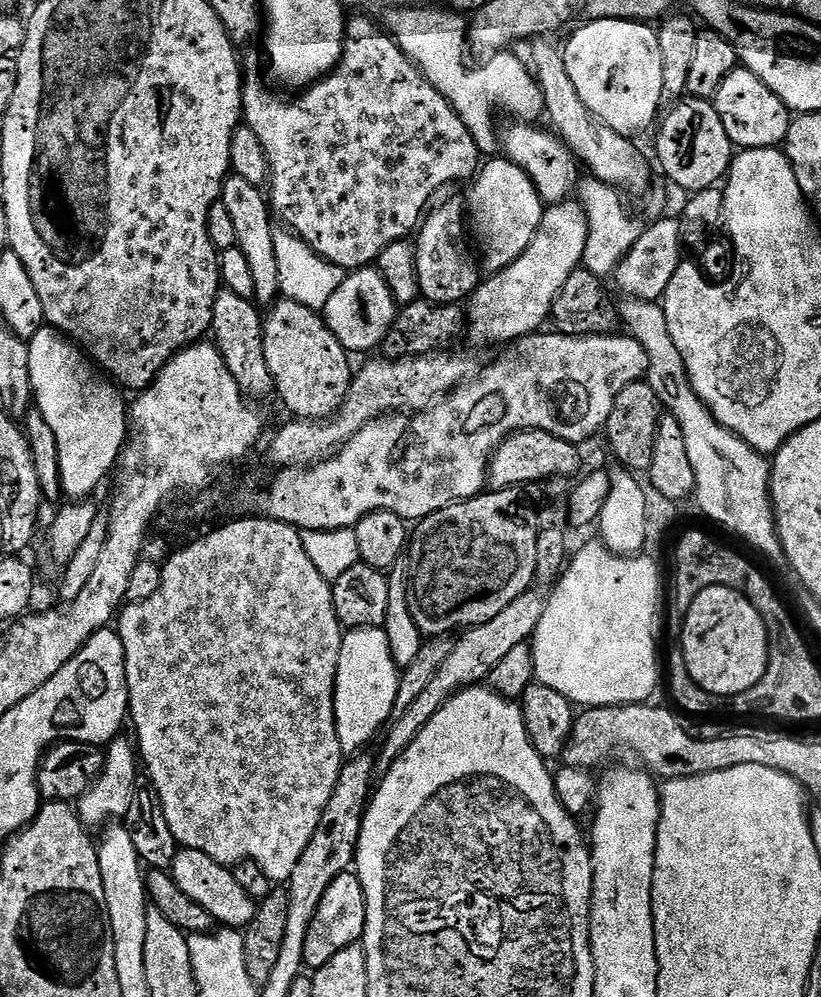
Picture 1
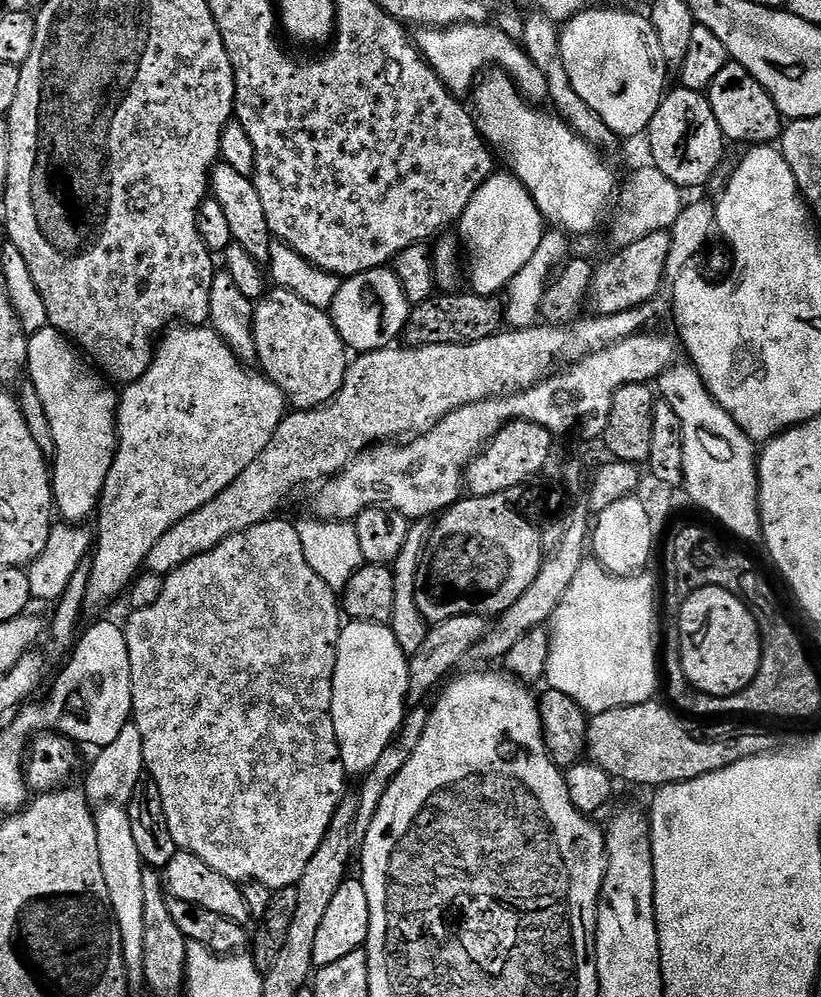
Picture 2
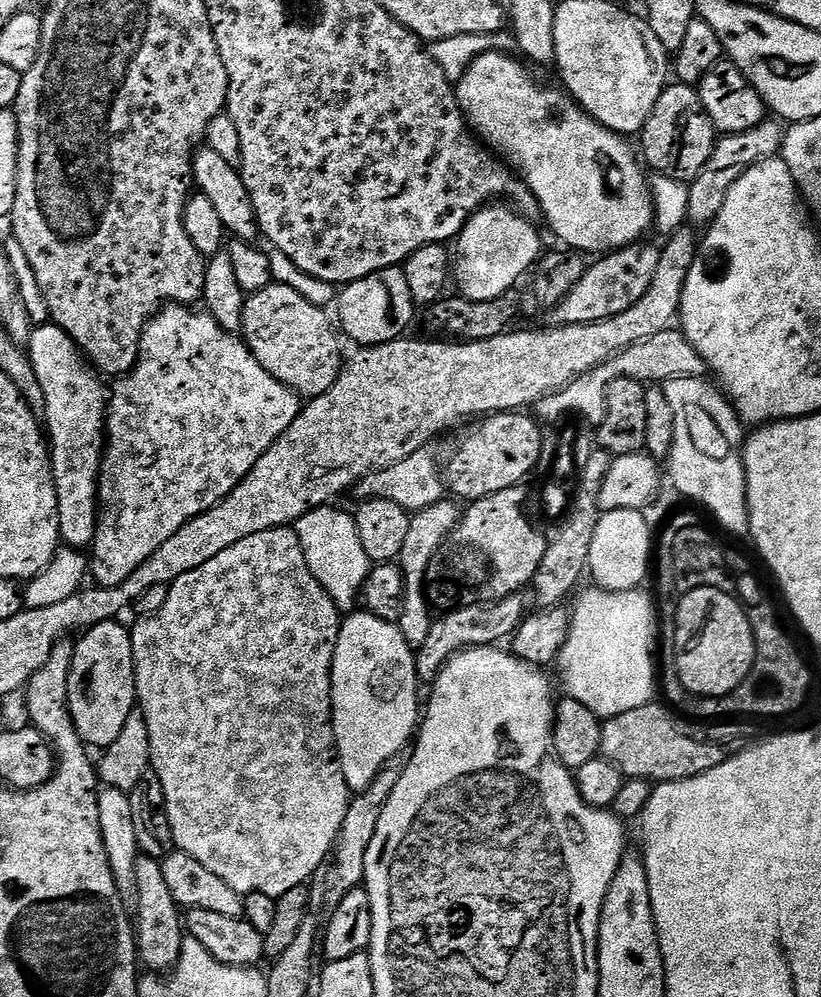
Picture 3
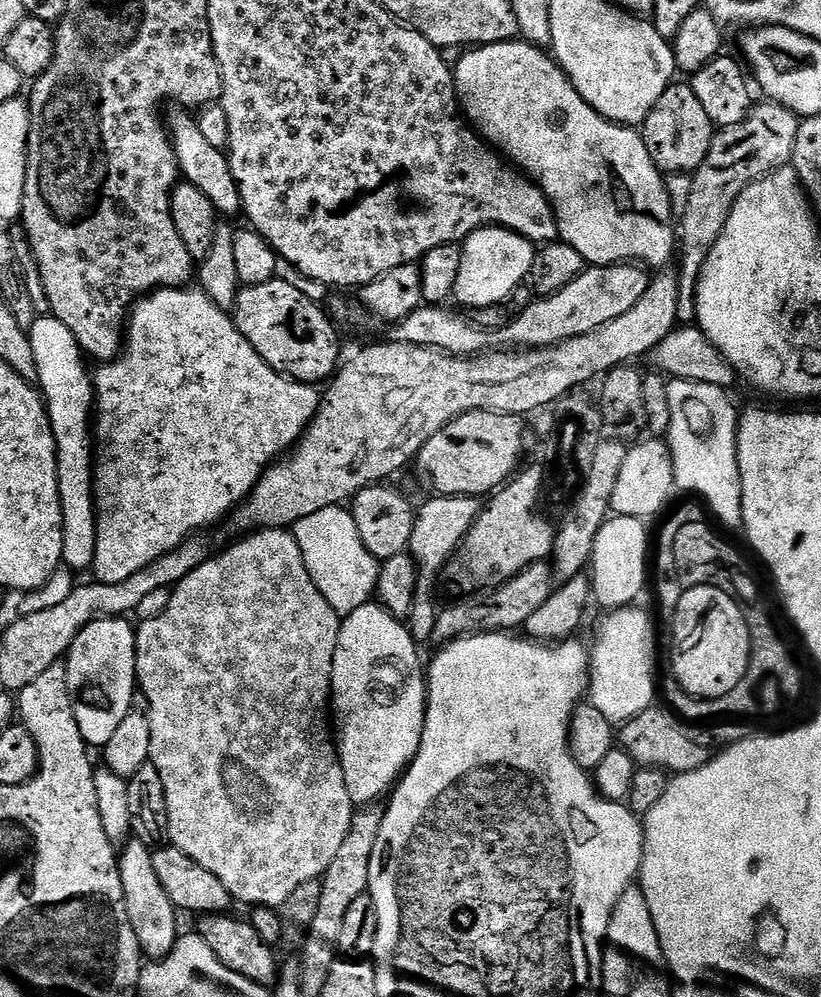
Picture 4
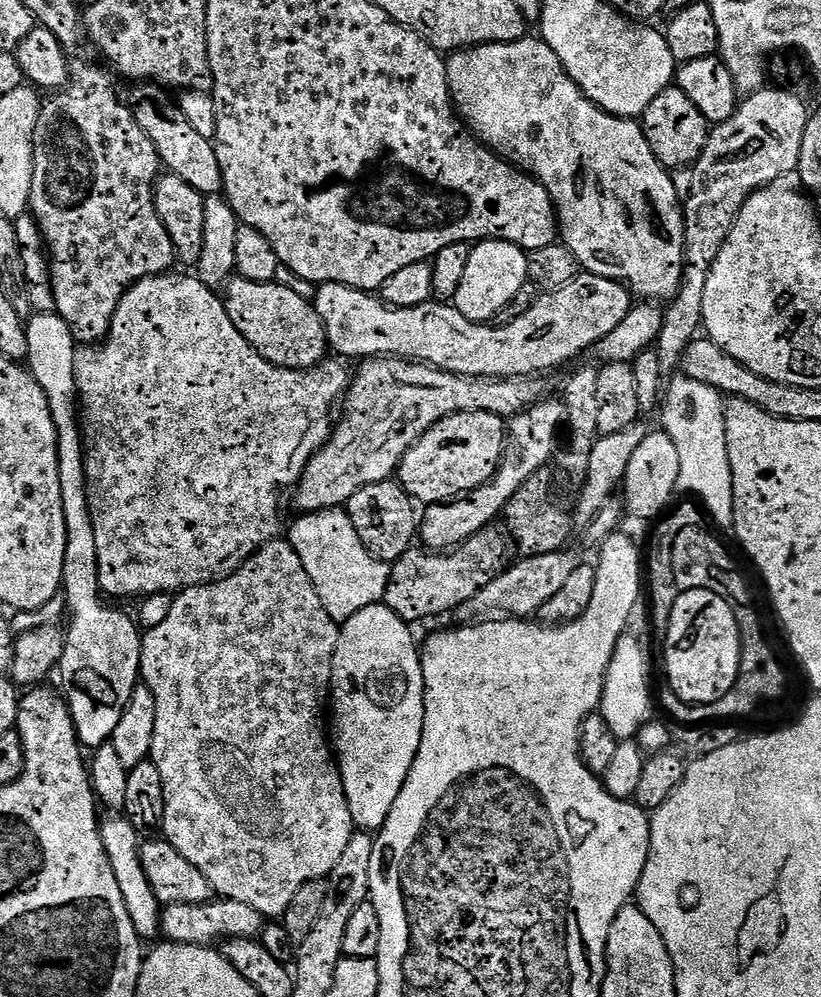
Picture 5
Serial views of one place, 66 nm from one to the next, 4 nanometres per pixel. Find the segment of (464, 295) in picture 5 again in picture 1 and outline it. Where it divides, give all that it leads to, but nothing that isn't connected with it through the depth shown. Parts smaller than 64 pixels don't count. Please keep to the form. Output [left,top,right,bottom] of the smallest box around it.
[464,156,546,274]

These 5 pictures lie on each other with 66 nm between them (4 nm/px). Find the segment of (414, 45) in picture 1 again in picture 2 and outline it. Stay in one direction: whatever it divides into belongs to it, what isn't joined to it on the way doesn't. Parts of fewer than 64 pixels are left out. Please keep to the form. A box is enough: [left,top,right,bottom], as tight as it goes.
[414,23,548,106]

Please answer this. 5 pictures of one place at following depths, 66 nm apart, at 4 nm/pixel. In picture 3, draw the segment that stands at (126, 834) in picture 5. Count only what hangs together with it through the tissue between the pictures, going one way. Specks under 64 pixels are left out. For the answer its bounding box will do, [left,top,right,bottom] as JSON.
[134,854,186,974]

